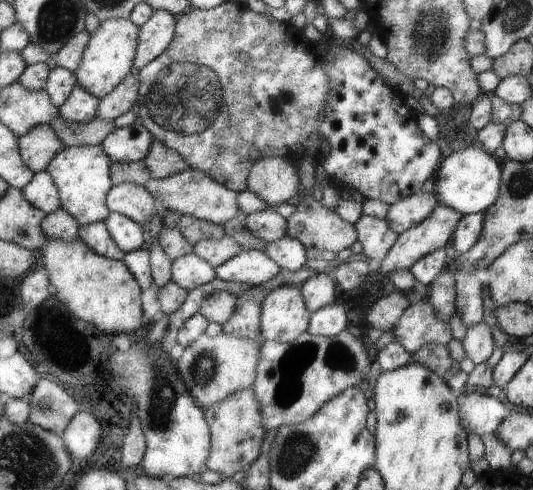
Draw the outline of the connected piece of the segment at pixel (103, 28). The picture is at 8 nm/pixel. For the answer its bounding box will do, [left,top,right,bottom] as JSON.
[73,18,142,99]

